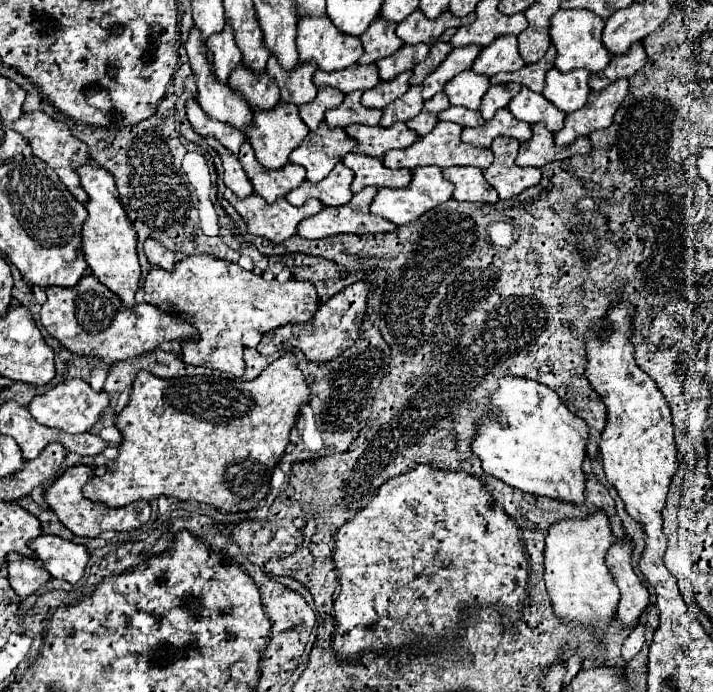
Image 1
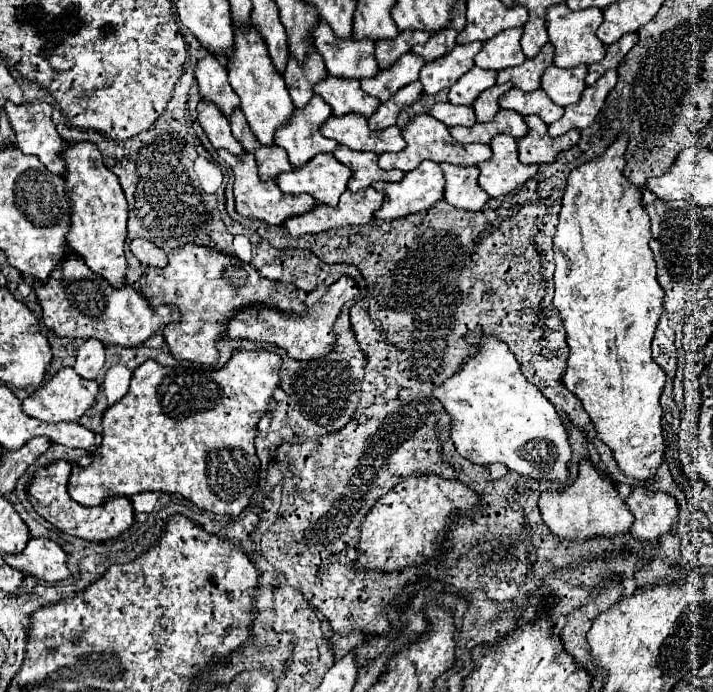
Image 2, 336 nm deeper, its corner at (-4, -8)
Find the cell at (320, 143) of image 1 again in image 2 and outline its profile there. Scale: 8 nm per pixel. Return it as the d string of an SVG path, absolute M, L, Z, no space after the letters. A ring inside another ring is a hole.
M315 94L303 110L295 110L295 118L283 130L275 132L275 144L285 148L289 162L299 168L321 152L335 152L337 142L321 134L321 126L331 116L331 108Z

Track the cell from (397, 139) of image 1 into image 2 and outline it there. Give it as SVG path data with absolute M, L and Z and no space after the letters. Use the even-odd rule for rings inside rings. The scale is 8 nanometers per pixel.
M347 114L347 118L331 116L323 124L321 134L357 152L375 152L375 154L401 152L407 146L397 126L391 126L381 132L373 132L367 126L367 118L355 116L355 114Z

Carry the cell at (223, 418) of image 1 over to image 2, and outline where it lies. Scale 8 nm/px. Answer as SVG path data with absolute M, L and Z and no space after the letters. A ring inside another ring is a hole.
M237 350L233 352L231 360L221 368L221 370L205 370L205 372L195 372L189 370L189 366L175 366L175 368L163 368L159 366L155 360L145 360L139 368L133 370L133 378L131 378L131 386L129 392L111 408L105 410L103 414L103 442L101 446L95 450L95 454L91 456L91 464L81 468L79 472L75 470L69 478L69 496L79 502L81 506L99 506L101 502L105 502L111 496L133 496L139 492L167 492L167 494L181 494L183 498L191 500L195 506L199 506L201 510L219 514L219 516L231 516L237 518L247 504L251 502L251 496L259 484L259 458L255 454L255 436L257 436L257 424L259 420L269 414L269 400L275 392L275 388L281 386L279 380L279 370L281 370L281 356L275 352L267 352L267 350L255 350L255 352L247 352L247 350Z

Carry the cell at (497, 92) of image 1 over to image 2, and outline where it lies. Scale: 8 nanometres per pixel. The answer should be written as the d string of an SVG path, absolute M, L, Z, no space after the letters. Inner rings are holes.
M511 82L507 84L495 84L491 88L487 88L475 102L473 102L473 108L475 108L475 116L477 116L477 122L491 122L495 118L495 114L499 112L499 98L509 92L513 88Z

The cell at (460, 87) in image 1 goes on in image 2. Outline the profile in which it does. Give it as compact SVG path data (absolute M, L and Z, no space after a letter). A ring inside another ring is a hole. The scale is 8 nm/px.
M473 66L471 72L463 74L449 90L449 102L451 104L473 104L481 92L491 88L495 84L497 72L495 70L483 70Z

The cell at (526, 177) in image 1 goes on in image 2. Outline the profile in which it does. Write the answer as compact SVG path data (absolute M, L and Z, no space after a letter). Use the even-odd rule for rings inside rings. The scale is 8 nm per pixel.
M495 136L491 140L491 160L479 164L479 186L491 196L501 198L517 192L529 178L537 174L535 164L521 164L517 158L517 140L511 136Z

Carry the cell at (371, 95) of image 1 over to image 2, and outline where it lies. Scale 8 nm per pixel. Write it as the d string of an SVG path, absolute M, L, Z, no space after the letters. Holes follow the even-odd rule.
M407 52L403 54L403 58L399 58L399 62L395 62L395 66L391 66L391 70L381 70L375 78L365 78L361 82L361 88L365 90L365 94L371 94L381 102L387 102L399 88L419 78L423 64L423 58Z

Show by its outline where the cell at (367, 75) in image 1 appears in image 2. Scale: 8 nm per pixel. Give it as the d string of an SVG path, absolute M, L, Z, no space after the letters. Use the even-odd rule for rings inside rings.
M319 22L319 30L315 30L315 50L323 56L323 62L327 66L327 72L337 78L373 78L379 74L379 66L375 60L375 42L353 42L349 38L347 42L339 42Z

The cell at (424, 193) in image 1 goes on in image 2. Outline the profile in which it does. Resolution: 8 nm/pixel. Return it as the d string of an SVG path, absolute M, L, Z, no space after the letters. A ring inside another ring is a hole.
M423 160L415 170L407 172L401 182L397 182L397 184L375 182L373 188L377 192L381 192L383 198L385 198L381 210L375 212L375 218L379 218L379 220L397 220L397 218L405 218L407 214L415 214L415 212L421 212L421 210L429 210L439 200L443 200L445 178L443 178L443 172L441 172L441 168L439 168L437 162Z

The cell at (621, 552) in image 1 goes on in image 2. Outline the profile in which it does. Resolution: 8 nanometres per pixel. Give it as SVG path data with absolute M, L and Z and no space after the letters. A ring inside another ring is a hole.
M635 486L627 498L627 506L635 516L635 522L629 530L635 540L657 542L677 524L677 502L665 492L649 492L643 486Z

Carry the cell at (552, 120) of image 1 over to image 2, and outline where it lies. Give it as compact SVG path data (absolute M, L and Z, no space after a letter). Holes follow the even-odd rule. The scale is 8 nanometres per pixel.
M513 88L507 94L503 94L503 98L499 100L499 106L507 108L507 110L515 110L521 116L537 114L537 116L541 116L541 120L547 126L553 124L553 122L557 122L563 116L563 108L555 106L551 102L551 98L543 90L523 92L519 88Z

